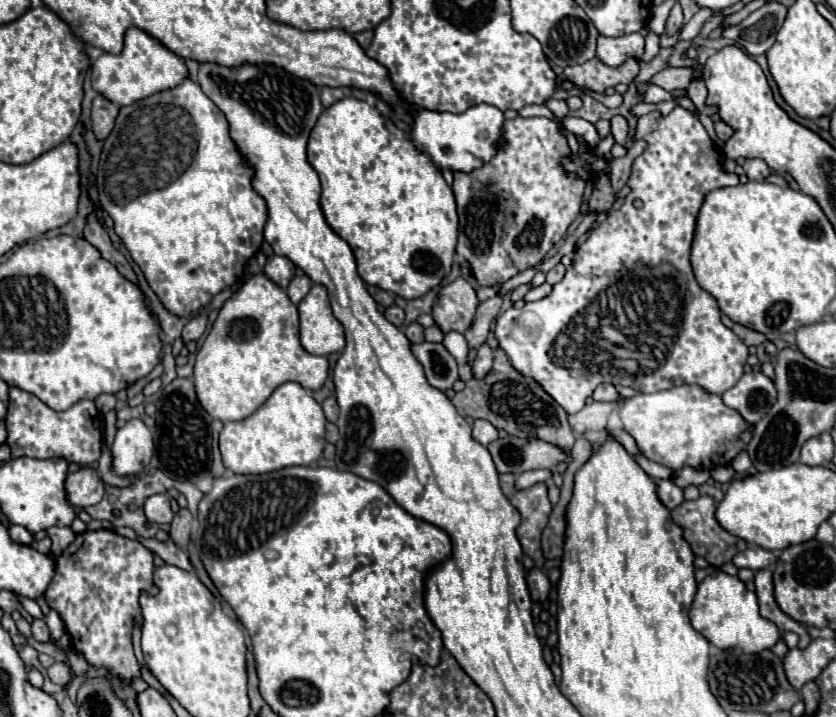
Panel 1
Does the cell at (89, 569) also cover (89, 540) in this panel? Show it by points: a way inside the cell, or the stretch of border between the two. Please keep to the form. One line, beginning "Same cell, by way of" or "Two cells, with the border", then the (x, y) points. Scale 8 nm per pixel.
Same cell, by way of (96, 545)

